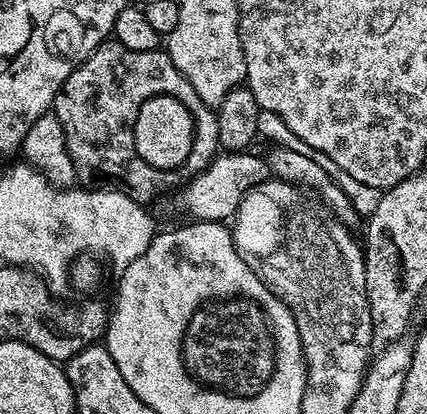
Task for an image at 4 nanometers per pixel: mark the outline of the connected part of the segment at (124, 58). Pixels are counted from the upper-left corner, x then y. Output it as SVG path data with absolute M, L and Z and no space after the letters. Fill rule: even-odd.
M105 41L92 52L85 63L76 67L74 73L70 73L70 77L66 77L62 89L56 94L54 114L62 125L66 149L76 169L76 178L85 188L110 189L110 179L100 175L116 175L116 165L106 165L110 161L104 161L106 157L110 159L110 151L104 151L108 131L100 131L104 127L100 121L100 113L104 113L104 93L114 93L124 81L144 81L146 75L174 75L172 70L175 68L163 50L135 51L126 49L126 45L121 43Z

